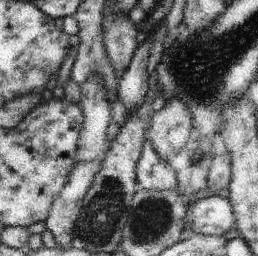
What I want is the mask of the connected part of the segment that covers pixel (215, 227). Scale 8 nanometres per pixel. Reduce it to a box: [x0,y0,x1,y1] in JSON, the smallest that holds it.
[188,196,237,236]

